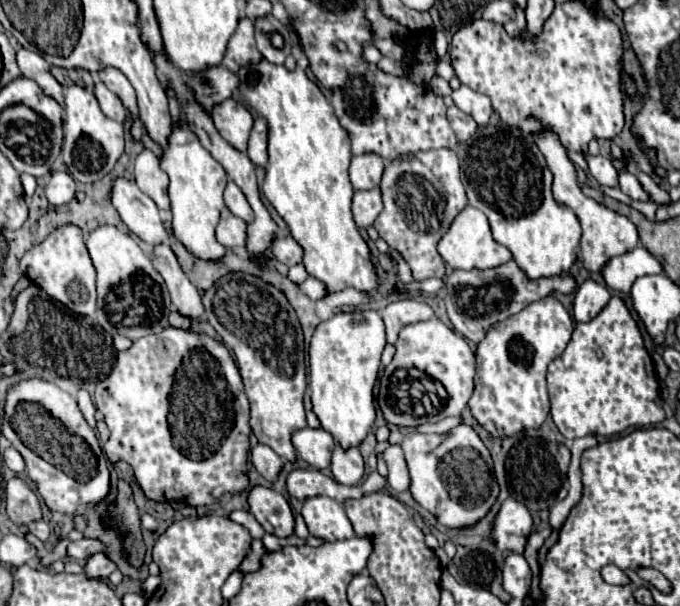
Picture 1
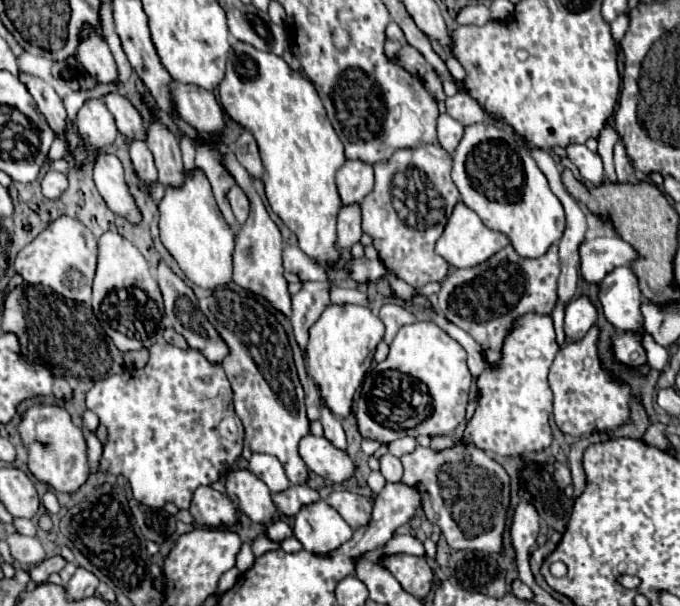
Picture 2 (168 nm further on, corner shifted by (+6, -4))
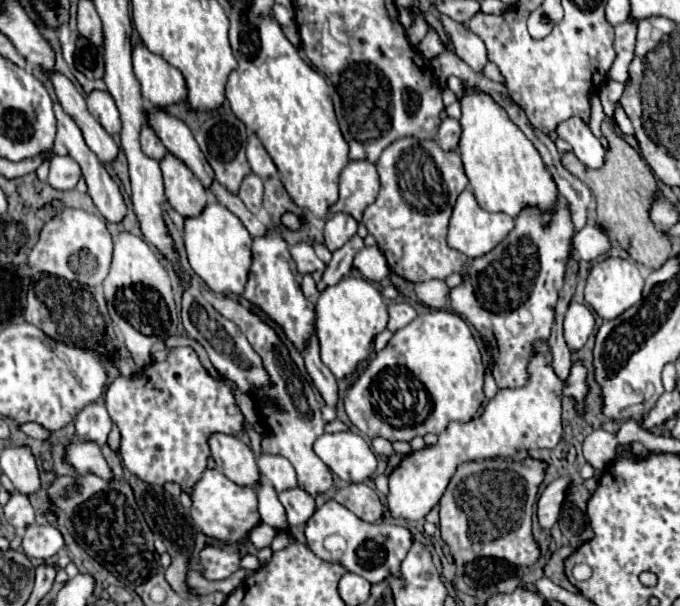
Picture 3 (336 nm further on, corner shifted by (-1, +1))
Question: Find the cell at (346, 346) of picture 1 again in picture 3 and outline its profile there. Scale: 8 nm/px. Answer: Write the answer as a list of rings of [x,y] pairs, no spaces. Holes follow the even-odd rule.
[[[344,276],[338,284],[328,286],[316,300],[316,336],[322,350],[322,362],[336,378],[354,372],[356,366],[372,354],[372,342],[380,330],[386,328],[388,312],[382,294],[364,278]]]

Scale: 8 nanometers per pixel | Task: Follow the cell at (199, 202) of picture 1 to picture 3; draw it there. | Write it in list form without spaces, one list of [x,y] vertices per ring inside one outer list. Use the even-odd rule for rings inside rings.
[[[210,202],[200,216],[186,218],[184,244],[192,270],[208,284],[210,290],[238,296],[244,292],[252,264],[252,236],[228,208],[218,202]]]

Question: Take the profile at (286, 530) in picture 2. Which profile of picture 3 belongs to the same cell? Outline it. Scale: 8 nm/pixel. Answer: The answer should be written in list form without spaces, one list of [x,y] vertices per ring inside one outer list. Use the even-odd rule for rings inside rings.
[[[258,524],[258,526],[250,532],[250,536],[252,536],[252,544],[254,544],[254,548],[256,548],[256,550],[262,550],[262,548],[270,546],[272,538],[276,536],[276,530],[272,530],[270,526]]]

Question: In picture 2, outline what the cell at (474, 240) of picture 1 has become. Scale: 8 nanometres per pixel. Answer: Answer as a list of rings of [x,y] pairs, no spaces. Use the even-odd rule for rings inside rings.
[[[457,203],[457,207],[453,209],[453,215],[447,221],[443,235],[439,237],[439,241],[435,245],[435,253],[441,255],[451,267],[467,269],[467,267],[475,267],[479,263],[485,263],[489,257],[493,257],[495,253],[499,253],[507,245],[509,245],[509,239],[505,239],[505,235],[487,229],[475,211],[471,211],[463,203]]]

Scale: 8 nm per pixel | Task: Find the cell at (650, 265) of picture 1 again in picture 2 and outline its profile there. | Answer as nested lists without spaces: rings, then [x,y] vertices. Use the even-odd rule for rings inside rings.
[[[605,235],[585,241],[579,247],[581,253],[581,275],[587,283],[599,285],[605,275],[613,269],[631,265],[639,255],[637,251],[623,241],[619,235]]]

